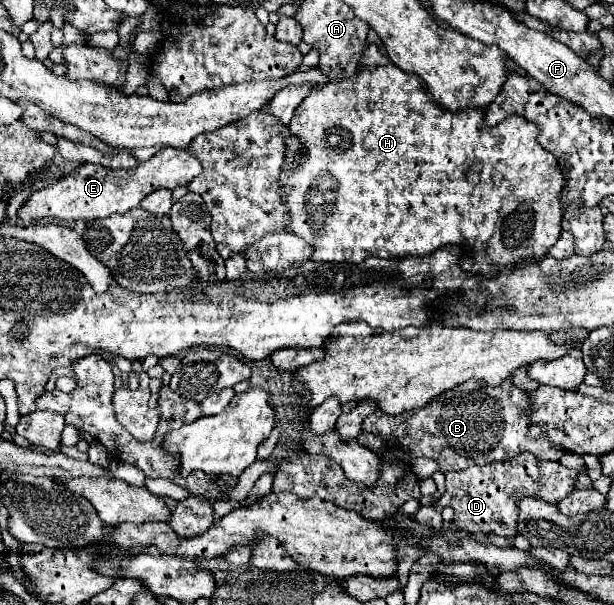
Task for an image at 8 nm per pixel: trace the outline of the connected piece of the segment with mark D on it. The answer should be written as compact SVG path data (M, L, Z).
M521 453L505 463L491 463L485 467L467 467L463 471L445 473L447 491L437 501L441 507L453 507L453 525L469 533L497 533L497 535L517 535L517 515L519 501L525 497L537 497L549 503L557 503L575 491L575 481L579 469L569 469L561 463L549 463L537 459L533 453Z

